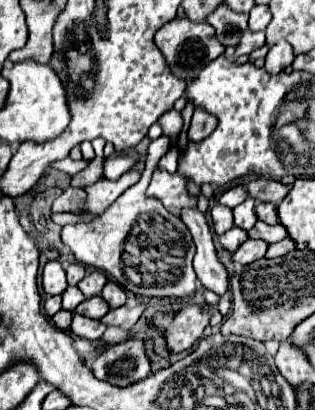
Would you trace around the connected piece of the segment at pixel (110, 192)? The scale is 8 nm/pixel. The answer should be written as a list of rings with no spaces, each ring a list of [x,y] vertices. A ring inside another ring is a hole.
[[[130,171],[124,173],[120,179],[110,181],[110,179],[100,179],[94,185],[86,187],[86,211],[102,215],[128,187],[132,187],[140,179],[140,173]]]

